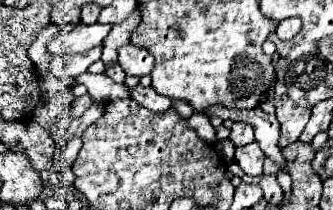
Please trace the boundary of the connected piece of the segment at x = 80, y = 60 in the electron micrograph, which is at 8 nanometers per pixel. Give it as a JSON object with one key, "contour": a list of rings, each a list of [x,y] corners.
{"contour":[[[97,46],[85,54],[75,54],[75,56],[51,56],[49,72],[61,80],[75,78],[75,76],[87,72],[87,68],[93,62],[97,62],[99,58],[101,58],[101,46]]]}

